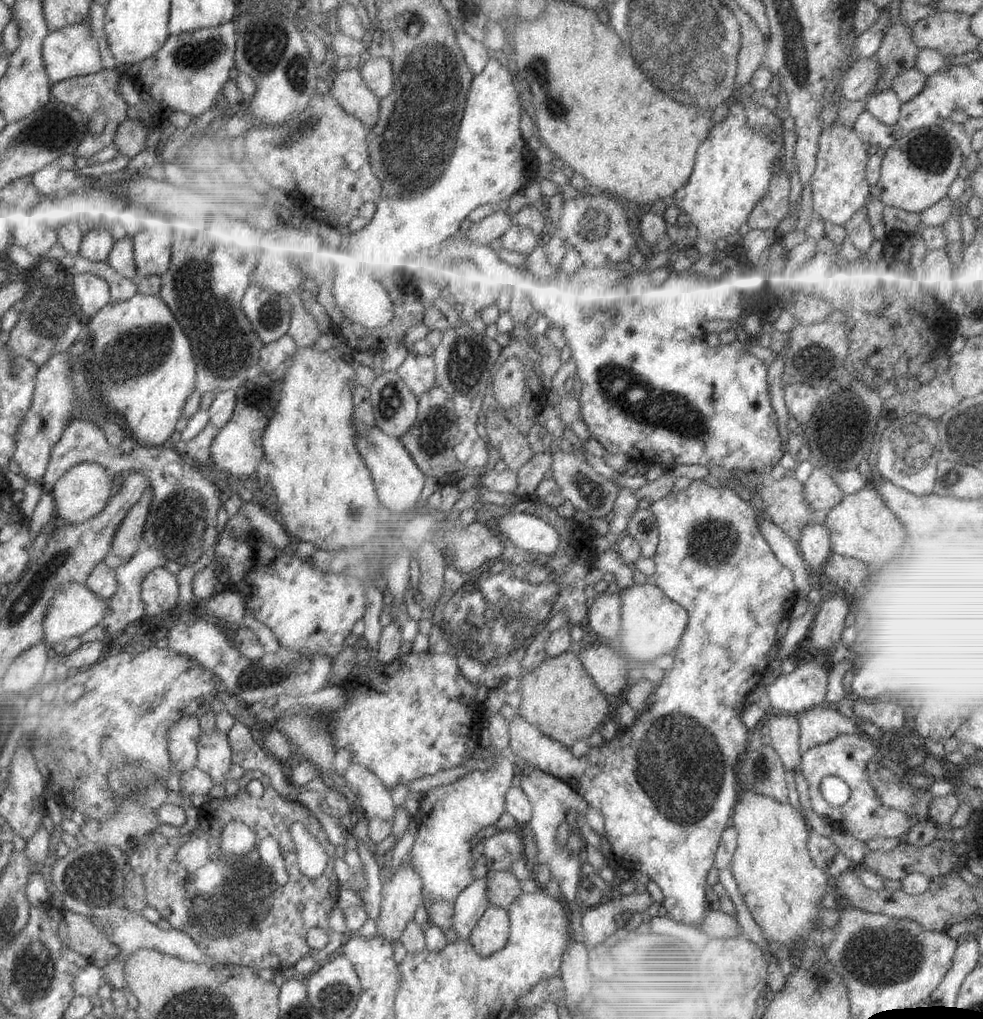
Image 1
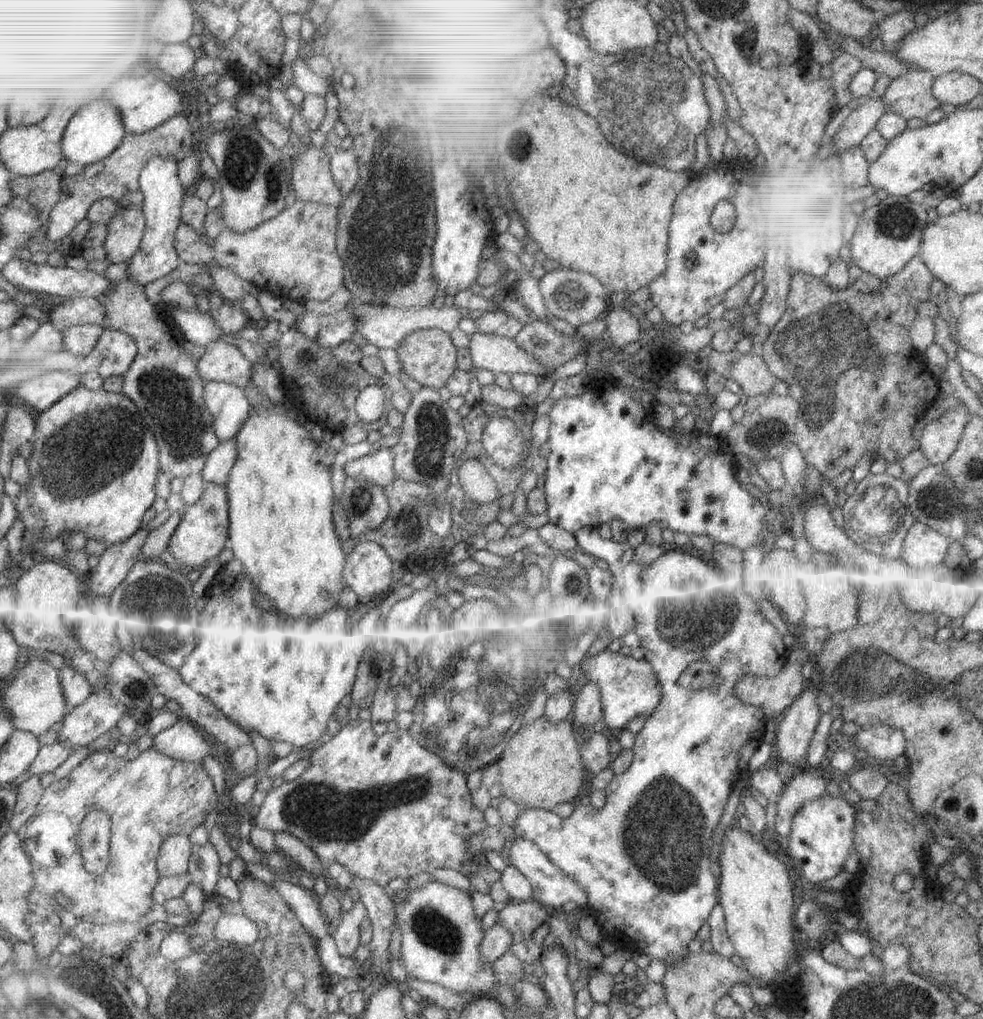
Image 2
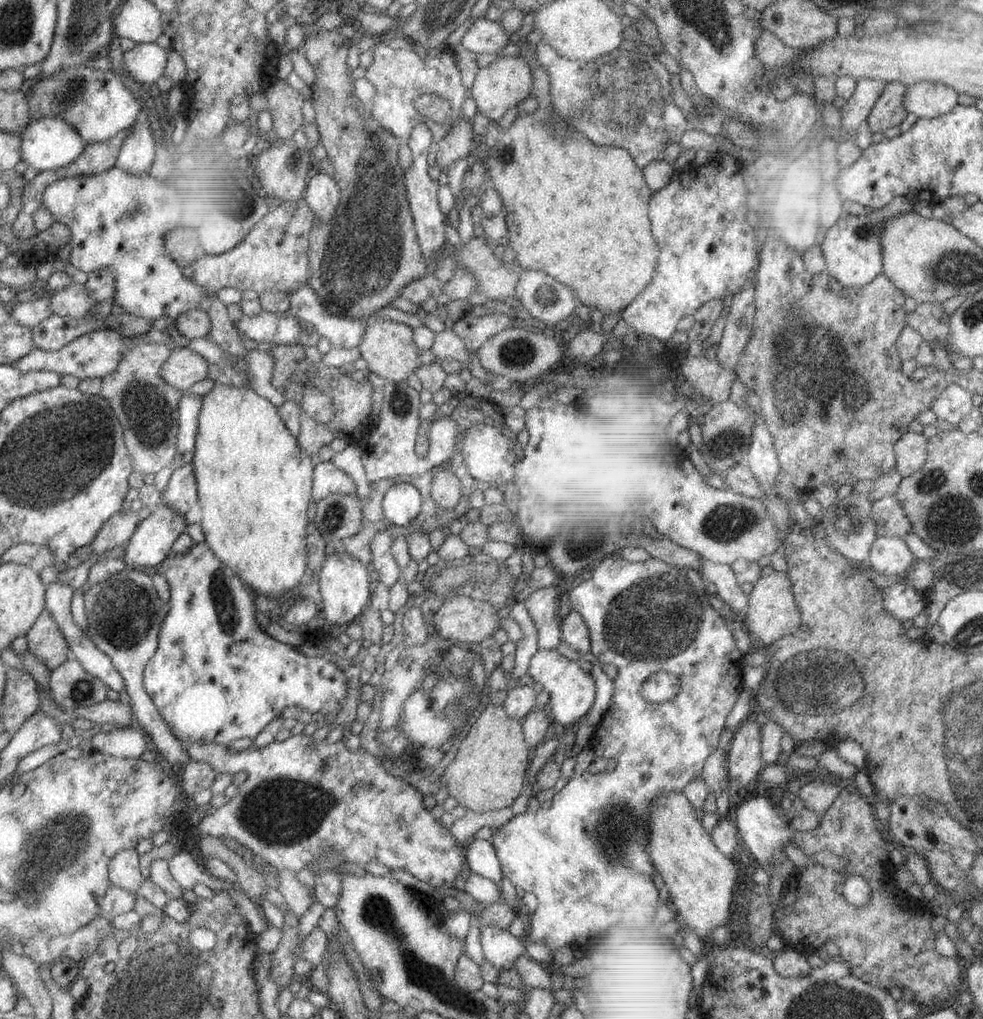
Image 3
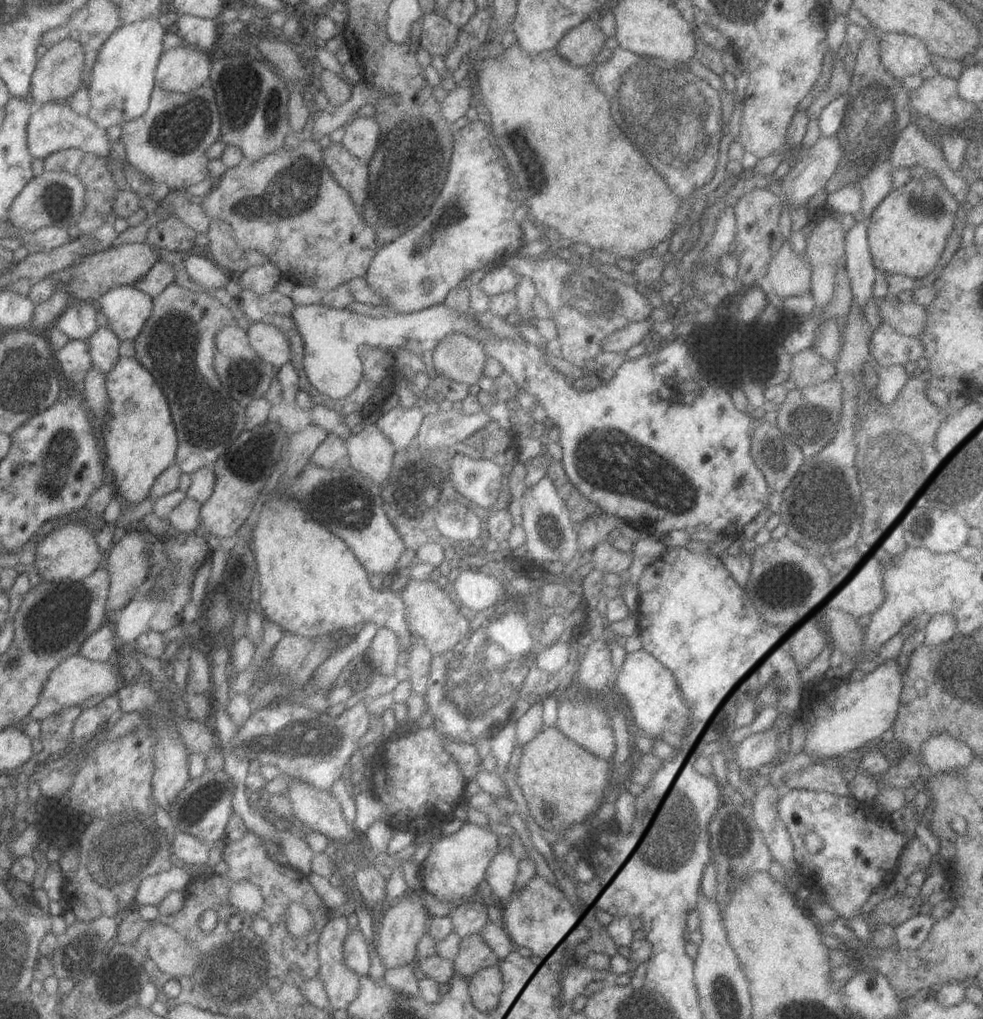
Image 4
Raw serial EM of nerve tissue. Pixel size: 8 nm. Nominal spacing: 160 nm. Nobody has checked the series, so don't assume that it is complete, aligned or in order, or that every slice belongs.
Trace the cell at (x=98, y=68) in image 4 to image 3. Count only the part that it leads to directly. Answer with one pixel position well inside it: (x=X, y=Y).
(x=48, y=145)

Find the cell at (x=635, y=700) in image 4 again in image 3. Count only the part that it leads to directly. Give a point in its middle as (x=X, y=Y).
(x=571, y=693)

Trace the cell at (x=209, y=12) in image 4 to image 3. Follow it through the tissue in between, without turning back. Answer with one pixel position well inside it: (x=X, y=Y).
(x=140, y=20)

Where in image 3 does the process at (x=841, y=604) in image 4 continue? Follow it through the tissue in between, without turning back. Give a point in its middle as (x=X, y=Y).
(x=773, y=614)

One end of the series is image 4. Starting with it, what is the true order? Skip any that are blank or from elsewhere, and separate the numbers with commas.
4, 1, 2, 3

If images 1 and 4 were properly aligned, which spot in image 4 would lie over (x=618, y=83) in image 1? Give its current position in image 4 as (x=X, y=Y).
(x=600, y=147)

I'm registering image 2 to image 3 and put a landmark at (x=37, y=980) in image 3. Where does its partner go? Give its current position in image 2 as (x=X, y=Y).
(x=83, y=983)

